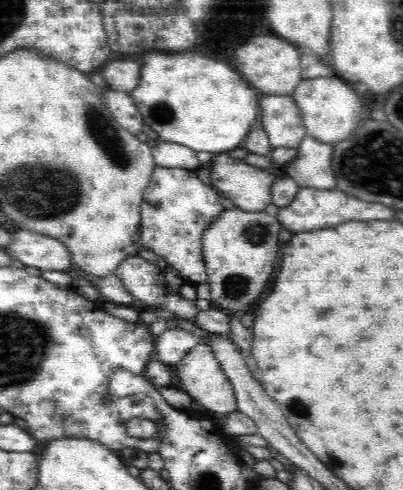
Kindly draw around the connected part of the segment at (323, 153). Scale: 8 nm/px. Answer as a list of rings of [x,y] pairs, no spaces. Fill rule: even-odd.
[[[307,135],[298,146],[298,156],[287,167],[288,176],[301,187],[315,189],[336,188],[336,176],[328,176],[328,162],[332,154],[332,143],[318,142]]]

